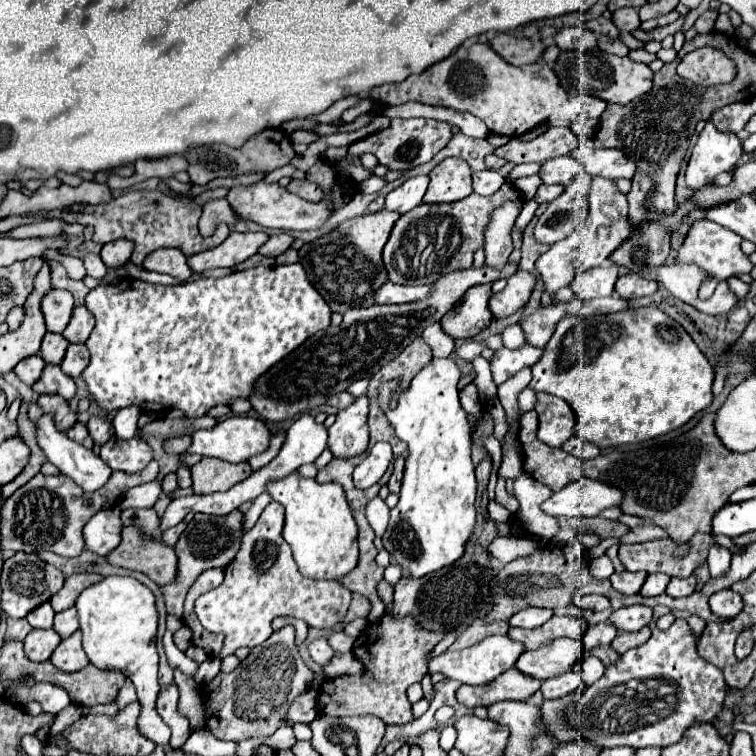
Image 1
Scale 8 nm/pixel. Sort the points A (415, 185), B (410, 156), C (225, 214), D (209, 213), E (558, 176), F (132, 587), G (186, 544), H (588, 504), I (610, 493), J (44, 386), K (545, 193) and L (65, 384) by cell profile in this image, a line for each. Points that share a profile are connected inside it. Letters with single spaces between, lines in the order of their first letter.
A
B
C D
E
F
G
H I
J L
K

